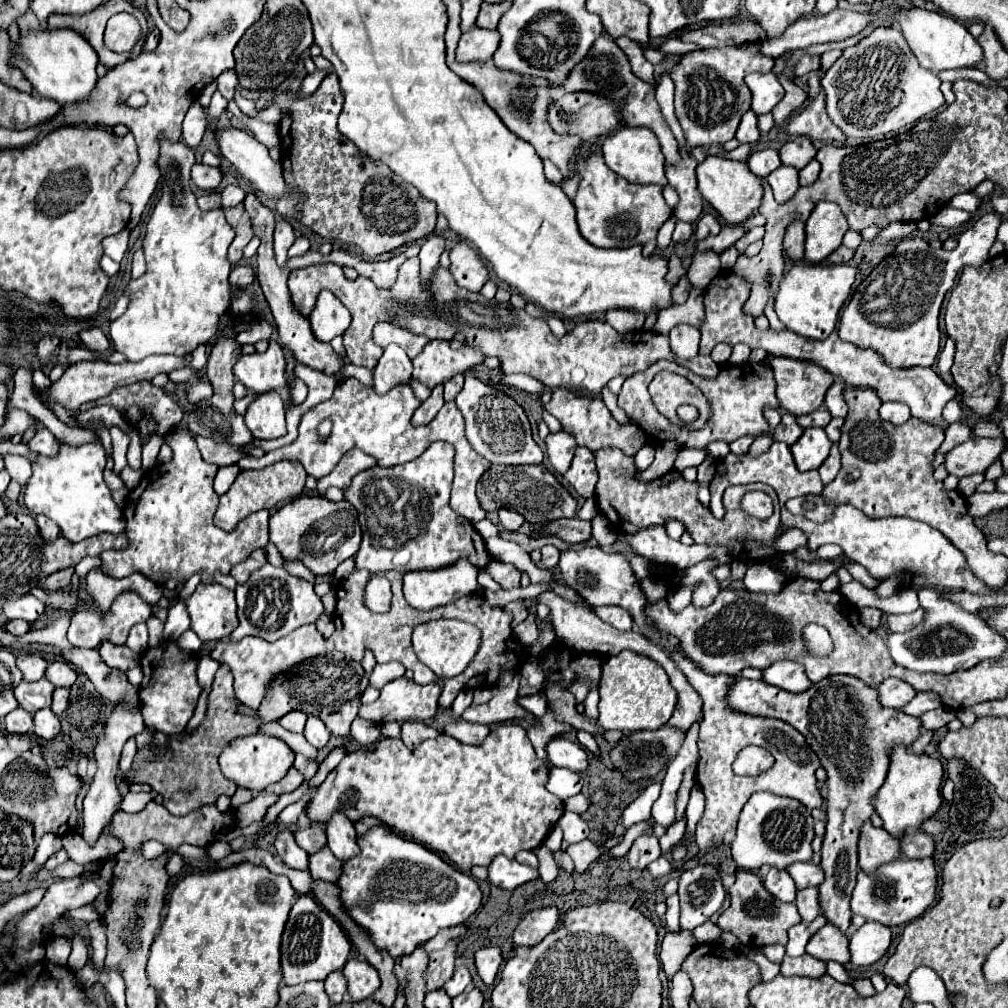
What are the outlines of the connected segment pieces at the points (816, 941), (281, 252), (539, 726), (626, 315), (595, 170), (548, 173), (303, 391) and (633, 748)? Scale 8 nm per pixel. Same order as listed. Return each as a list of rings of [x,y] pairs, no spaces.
[[[829,923],[809,939],[807,953],[821,961],[837,961],[841,965],[845,965],[851,957],[847,937]]]
[[[285,219],[277,221],[275,233],[273,233],[273,243],[275,243],[275,255],[277,255],[279,265],[287,263],[287,249],[293,245],[293,241],[295,241],[293,227]]]
[[[547,705],[547,713],[539,719],[535,719],[535,725],[527,729],[527,737],[531,739],[533,743],[533,749],[537,753],[537,757],[541,757],[545,763],[547,763],[547,757],[545,757],[545,745],[551,737],[555,735],[563,735],[563,733],[569,733],[573,727],[569,723],[563,723],[563,721],[557,721],[555,719],[555,713],[551,709],[551,705]]]
[[[611,309],[607,313],[607,323],[617,329],[619,333],[629,333],[629,331],[641,331],[643,329],[643,313],[637,313],[633,309]]]
[[[601,155],[577,159],[575,171],[581,175],[573,205],[577,211],[579,233],[595,247],[633,247],[641,245],[645,257],[655,251],[659,227],[673,215],[667,207],[661,185],[635,185],[613,173]]]
[[[543,159],[543,165],[545,165],[545,177],[547,177],[551,183],[561,183],[561,181],[563,181],[561,171],[559,171],[549,159]]]
[[[295,379],[291,385],[289,385],[289,393],[293,397],[293,403],[303,403],[307,399],[307,385],[301,381],[301,379]]]
[[[669,725],[655,729],[655,731],[637,731],[637,733],[631,733],[629,737],[625,737],[625,739],[621,739],[611,749],[611,761],[617,765],[619,773],[625,773],[629,777],[629,781],[653,777],[661,769],[665,769],[667,763],[675,757],[683,739],[685,739],[685,733],[679,731],[679,729],[673,729]]]

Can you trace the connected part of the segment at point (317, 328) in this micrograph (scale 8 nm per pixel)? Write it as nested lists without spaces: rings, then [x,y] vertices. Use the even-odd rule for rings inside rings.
[[[323,291],[317,299],[317,307],[309,315],[309,325],[313,335],[319,341],[331,341],[333,337],[341,335],[351,323],[351,315],[341,301],[329,291]]]

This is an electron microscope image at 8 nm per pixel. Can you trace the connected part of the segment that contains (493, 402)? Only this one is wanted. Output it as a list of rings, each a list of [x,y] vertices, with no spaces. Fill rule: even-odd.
[[[465,373],[465,387],[457,395],[455,403],[457,403],[457,409],[465,417],[469,443],[489,463],[527,465],[527,463],[541,463],[543,461],[543,451],[539,449],[539,445],[531,437],[531,425],[527,421],[525,411],[509,395],[493,389],[491,385],[485,385],[473,373]]]

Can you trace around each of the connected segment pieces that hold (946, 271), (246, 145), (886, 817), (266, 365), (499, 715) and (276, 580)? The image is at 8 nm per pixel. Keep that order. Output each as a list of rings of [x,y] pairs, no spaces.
[[[997,213],[983,215],[969,231],[961,233],[959,245],[953,251],[933,249],[921,237],[905,237],[897,243],[891,255],[887,255],[857,287],[851,301],[843,307],[839,319],[839,337],[849,341],[861,349],[877,351],[883,361],[893,369],[907,369],[907,367],[931,367],[937,361],[939,353],[939,307],[943,303],[945,293],[953,287],[957,273],[967,265],[983,265],[989,259],[989,249],[995,241],[997,227],[1001,219]]]
[[[225,127],[221,131],[215,131],[215,141],[219,143],[219,153],[225,157],[229,163],[235,165],[235,169],[255,185],[255,189],[263,191],[265,195],[271,195],[275,199],[285,197],[285,179],[283,179],[283,167],[281,163],[275,163],[269,157],[269,151],[263,143],[259,143],[255,137],[249,137],[245,131],[235,129],[235,127]]]
[[[907,745],[891,747],[889,753],[889,771],[881,791],[873,797],[873,807],[877,815],[883,819],[885,831],[893,837],[901,837],[907,831],[917,829],[921,821],[929,819],[941,807],[941,781],[943,781],[943,765],[939,759],[927,753],[913,753]]]
[[[277,341],[269,343],[265,353],[241,355],[233,365],[235,379],[239,379],[247,389],[255,393],[267,393],[275,389],[283,389],[287,385],[285,379],[285,355]]]
[[[505,671],[501,673],[497,685],[493,687],[493,697],[489,703],[483,705],[471,705],[463,711],[461,719],[469,723],[503,723],[509,719],[525,717],[525,709],[517,705],[517,689],[519,689],[519,673]]]
[[[265,563],[263,569],[253,571],[243,585],[237,585],[235,595],[239,627],[231,635],[233,641],[239,641],[247,635],[261,637],[265,641],[277,641],[305,623],[315,623],[317,617],[323,613],[323,603],[315,595],[313,583],[291,577],[285,573],[283,567],[273,567],[269,563]]]

